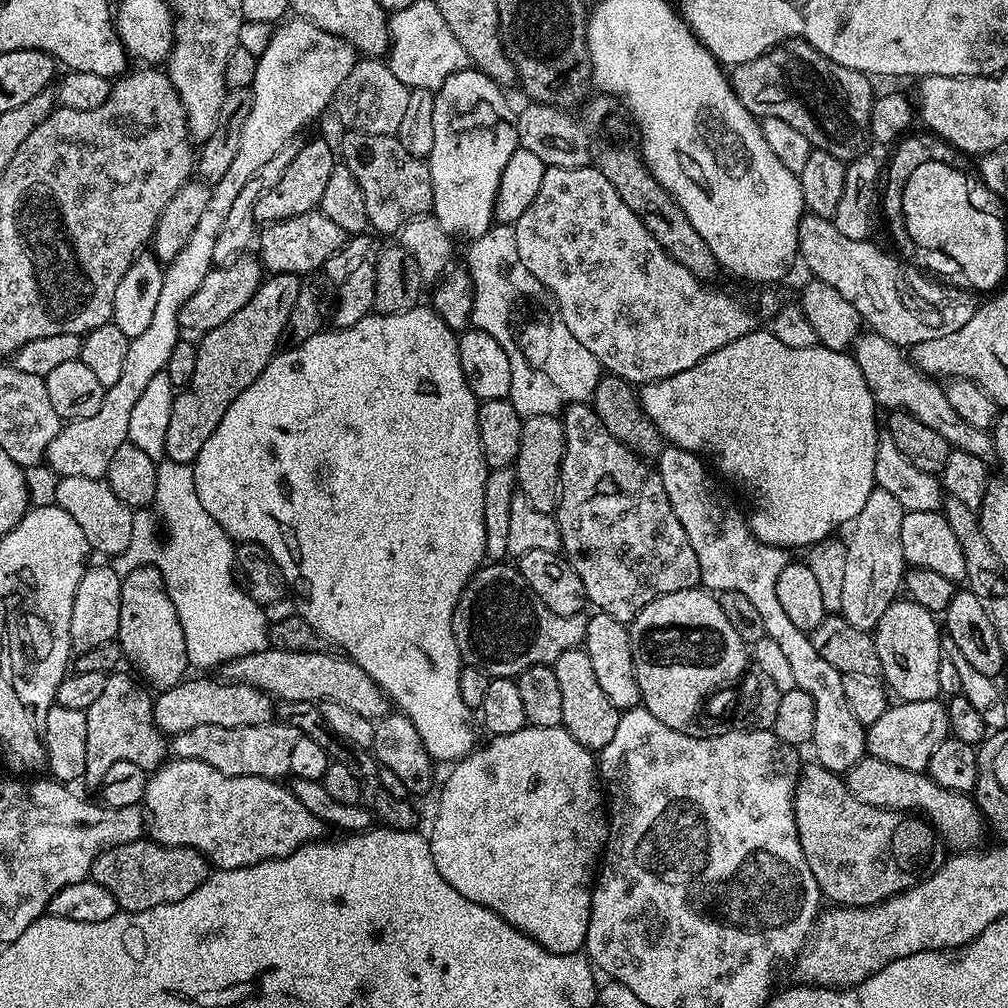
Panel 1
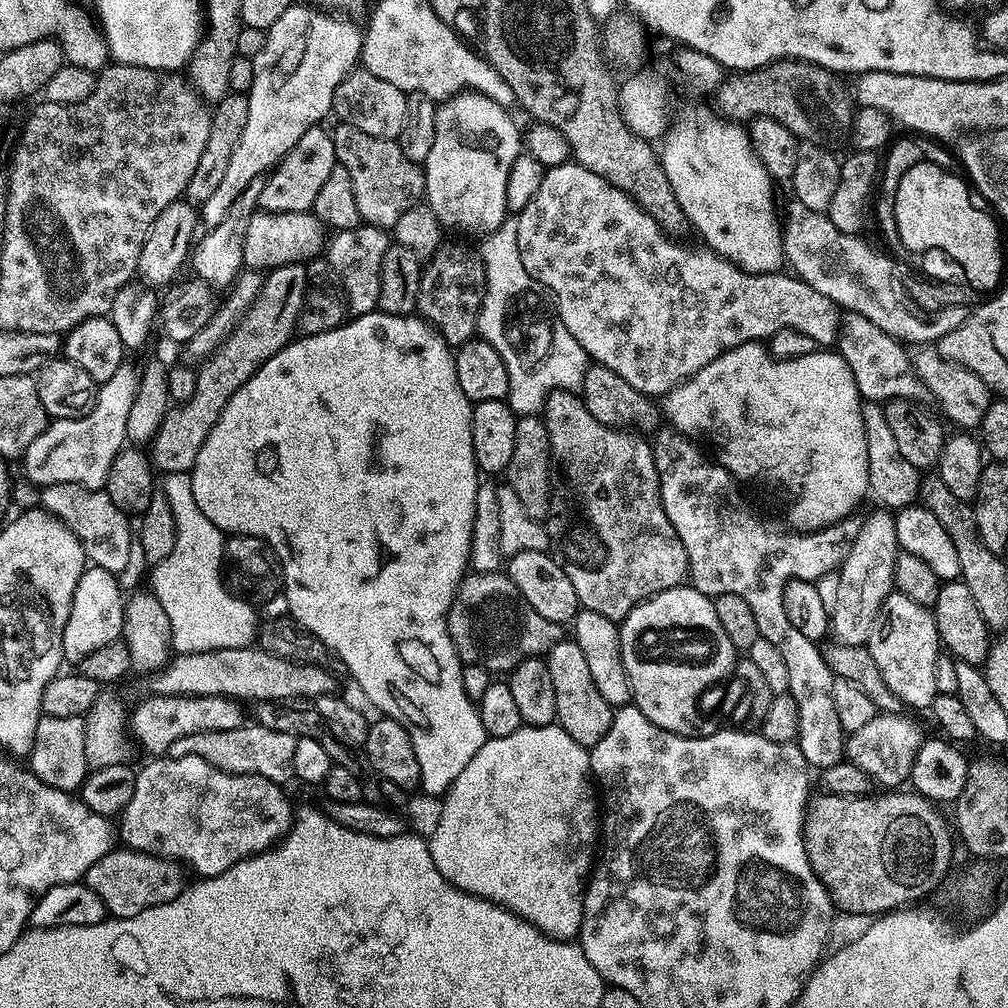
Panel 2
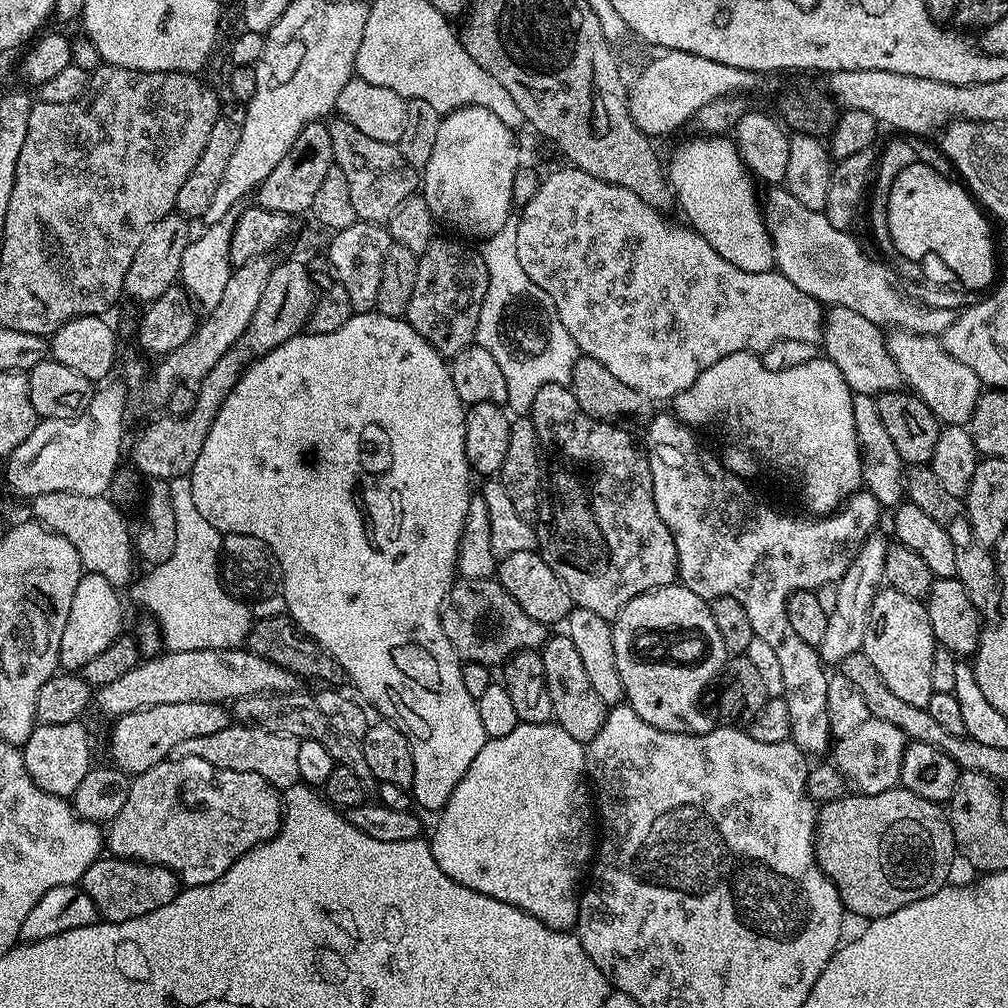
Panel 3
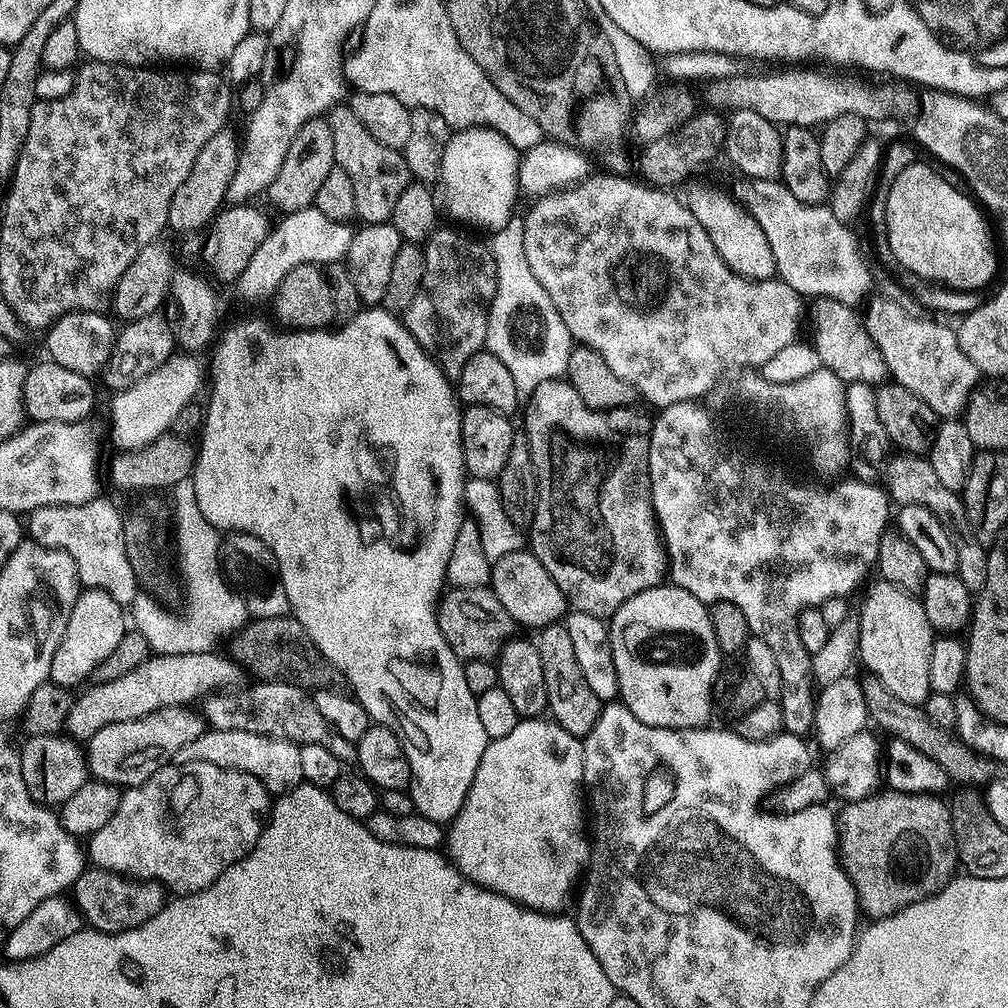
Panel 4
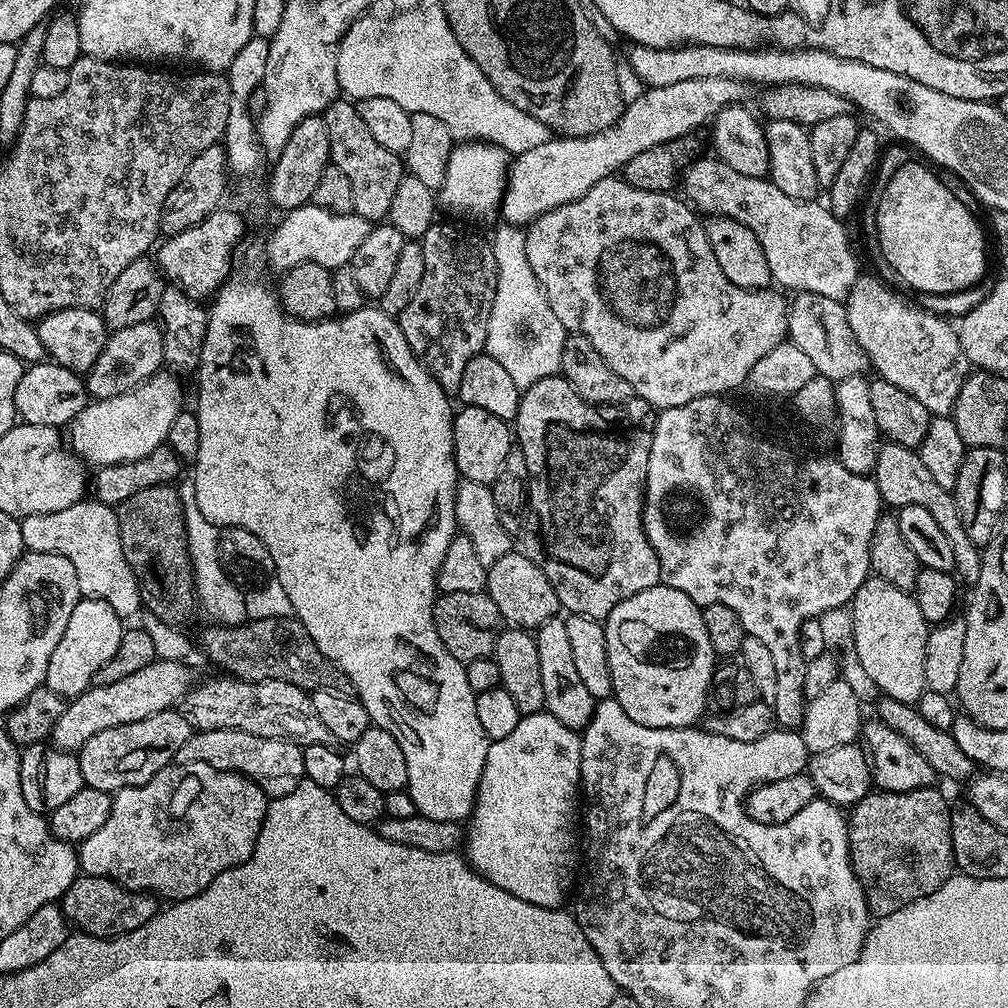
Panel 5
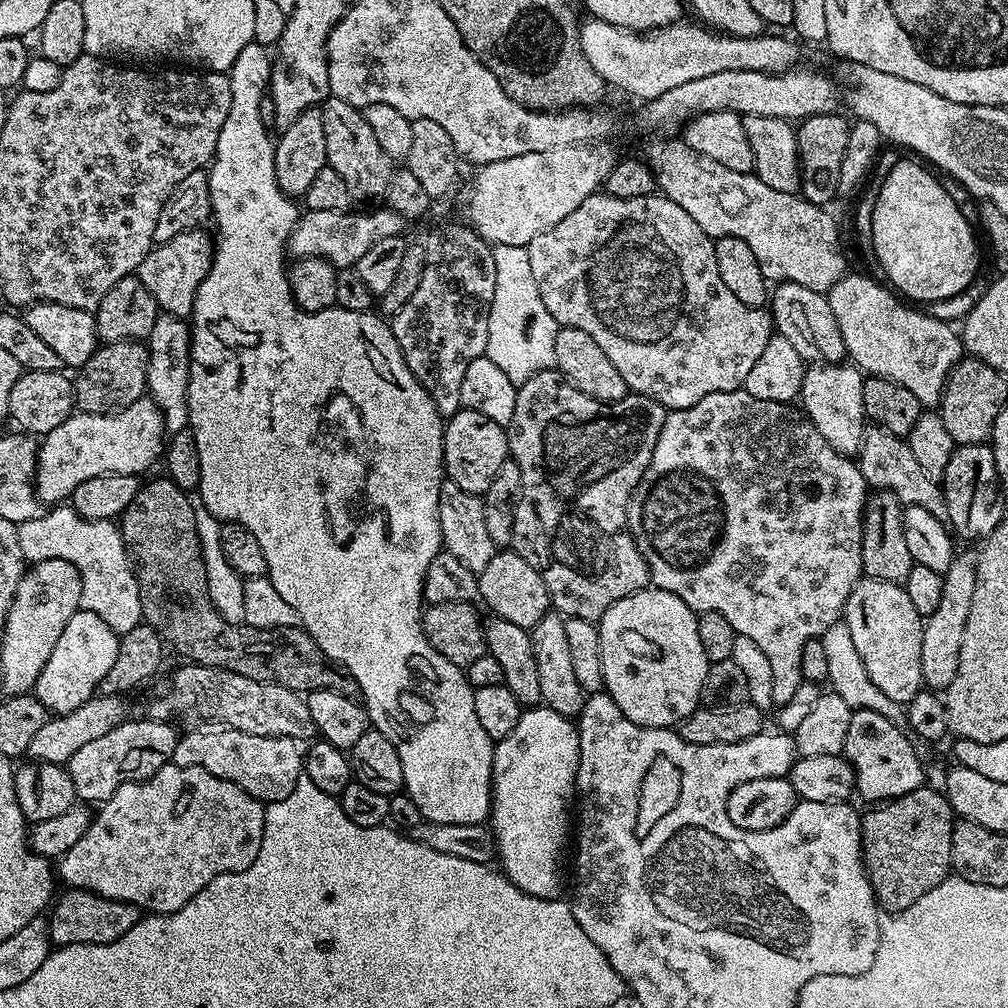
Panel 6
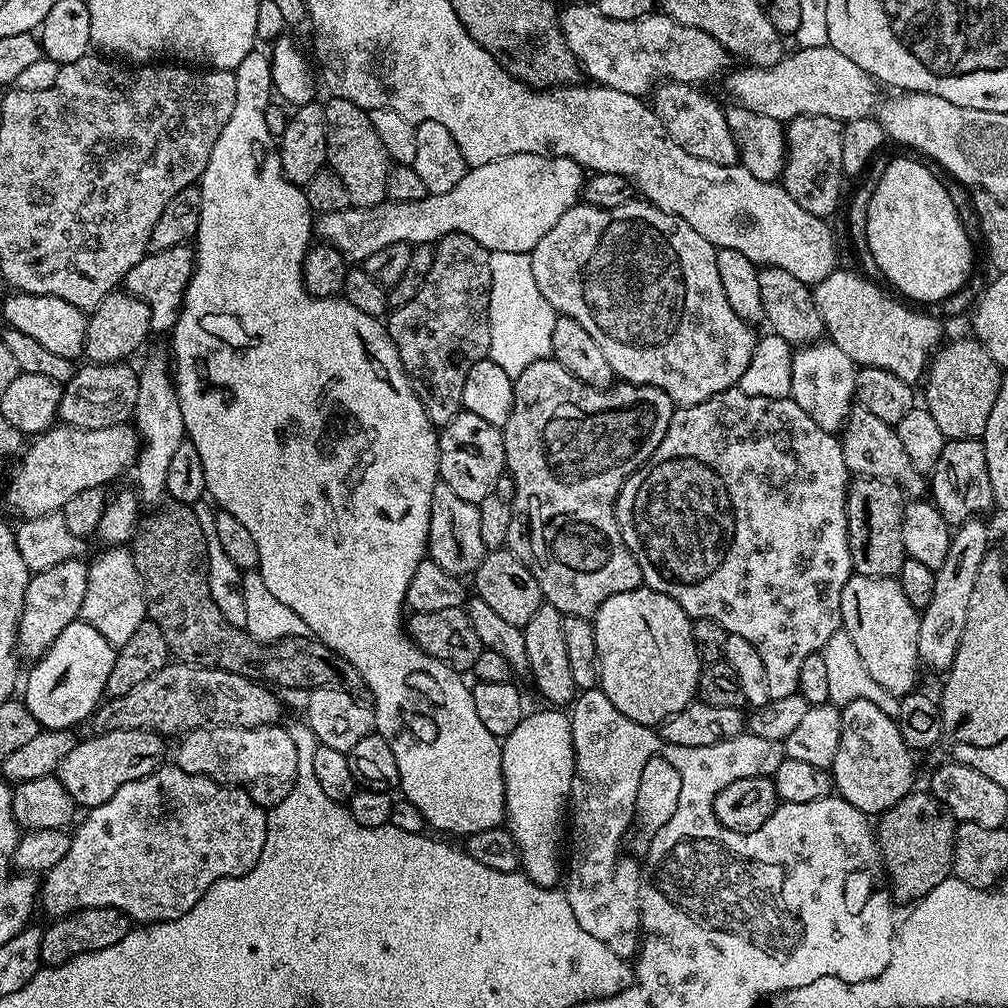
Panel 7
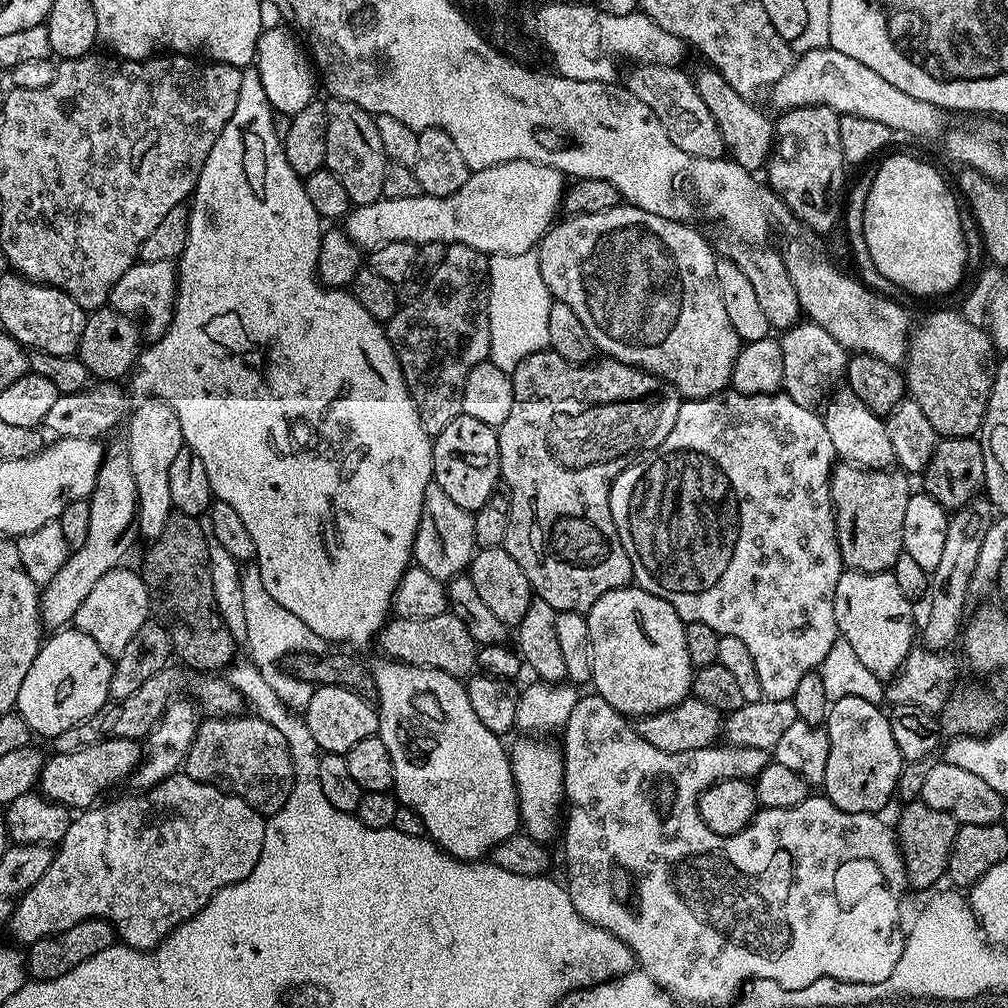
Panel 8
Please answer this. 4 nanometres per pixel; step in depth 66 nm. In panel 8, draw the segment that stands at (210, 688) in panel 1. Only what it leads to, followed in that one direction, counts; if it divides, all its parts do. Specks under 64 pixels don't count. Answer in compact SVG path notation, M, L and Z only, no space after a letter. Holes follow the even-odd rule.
M109 736L99 740L96 744L85 744L73 747L71 752L56 752L49 755L44 762L44 769L40 771L38 788L43 795L55 804L62 804L69 810L87 810L101 799L107 788L120 784L129 779L142 759L142 744L139 740L127 740L126 738L114 738Z

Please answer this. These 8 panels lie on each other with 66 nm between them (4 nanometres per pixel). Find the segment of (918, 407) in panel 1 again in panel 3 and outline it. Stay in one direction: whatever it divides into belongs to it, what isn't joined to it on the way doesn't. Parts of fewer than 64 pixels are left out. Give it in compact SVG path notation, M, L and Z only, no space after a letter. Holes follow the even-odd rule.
M841 304L827 309L822 352L838 366L838 370L842 370L842 376L857 396L878 397L883 392L897 391L905 383L898 362L894 362L890 354L881 325L870 322L870 318L862 318L858 310L850 310Z

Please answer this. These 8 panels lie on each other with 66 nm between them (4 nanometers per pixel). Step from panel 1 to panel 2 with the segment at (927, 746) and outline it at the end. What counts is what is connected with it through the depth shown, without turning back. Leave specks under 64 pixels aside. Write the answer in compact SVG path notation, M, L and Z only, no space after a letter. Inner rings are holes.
M878 714L862 730L851 733L846 740L846 756L851 764L871 776L873 781L885 784L885 789L896 790L912 775L914 758L924 745L926 733L905 714Z

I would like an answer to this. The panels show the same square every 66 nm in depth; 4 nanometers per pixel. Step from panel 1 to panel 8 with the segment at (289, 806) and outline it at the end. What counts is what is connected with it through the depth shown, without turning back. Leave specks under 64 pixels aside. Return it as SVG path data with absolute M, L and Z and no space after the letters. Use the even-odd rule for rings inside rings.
M177 774L167 776L162 782L158 782L152 788L137 791L136 796L124 796L121 800L116 800L113 804L101 803L87 810L81 811L73 819L70 830L66 830L66 838L55 849L50 866L42 878L31 890L24 893L15 901L11 917L6 925L7 931L12 931L12 936L17 945L27 946L38 942L47 936L56 936L62 930L70 930L70 926L78 926L78 922L83 920L107 920L116 929L116 935L123 943L132 948L142 948L151 950L164 941L165 936L169 936L179 924L186 923L218 890L246 878L254 870L258 858L262 854L263 832L266 823L265 817L255 812L251 806L242 798L238 798L229 792L223 792L220 788L215 788L213 784L198 782L194 778Z

